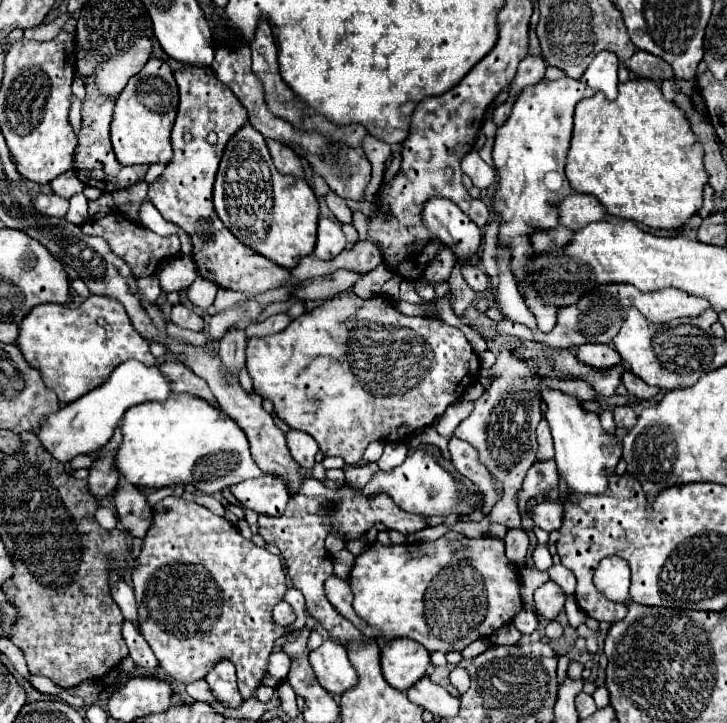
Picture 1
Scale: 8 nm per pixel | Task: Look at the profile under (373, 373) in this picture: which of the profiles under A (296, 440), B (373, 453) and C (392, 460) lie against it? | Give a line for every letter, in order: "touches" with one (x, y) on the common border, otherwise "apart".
A: touches (308, 434)
B: touches (368, 445)
C: touches (396, 442)

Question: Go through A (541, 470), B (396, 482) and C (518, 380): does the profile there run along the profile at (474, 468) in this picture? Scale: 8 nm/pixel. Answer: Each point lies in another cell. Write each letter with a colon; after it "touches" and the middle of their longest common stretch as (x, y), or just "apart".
A: apart
B: touches (481, 493)
C: touches (476, 452)

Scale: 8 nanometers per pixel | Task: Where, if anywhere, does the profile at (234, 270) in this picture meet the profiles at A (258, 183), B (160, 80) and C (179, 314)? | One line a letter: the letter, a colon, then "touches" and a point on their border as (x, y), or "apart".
A: touches (224, 223)
B: touches (174, 119)
C: apart

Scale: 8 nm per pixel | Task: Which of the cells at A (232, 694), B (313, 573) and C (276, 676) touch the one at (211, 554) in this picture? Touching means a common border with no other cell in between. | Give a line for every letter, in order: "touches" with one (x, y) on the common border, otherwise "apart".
A: touches (235, 674)
B: touches (285, 570)
C: touches (266, 668)

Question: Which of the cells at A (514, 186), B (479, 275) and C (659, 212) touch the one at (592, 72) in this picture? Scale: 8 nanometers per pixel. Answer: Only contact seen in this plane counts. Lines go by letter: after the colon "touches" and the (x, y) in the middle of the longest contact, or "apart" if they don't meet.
A: touches (587, 85)
B: apart
C: touches (606, 96)

